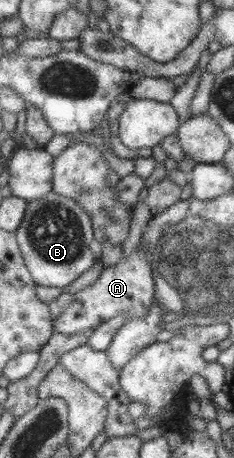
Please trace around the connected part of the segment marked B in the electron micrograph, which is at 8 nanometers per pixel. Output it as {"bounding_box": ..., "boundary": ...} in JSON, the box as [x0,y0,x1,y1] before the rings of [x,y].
{"bounding_box":[17,193,96,287],"boundary":[[[48,193],[42,199],[27,201],[17,241],[22,261],[29,269],[36,286],[66,287],[80,277],[96,261],[89,243],[92,241],[90,217],[73,198]]]}

